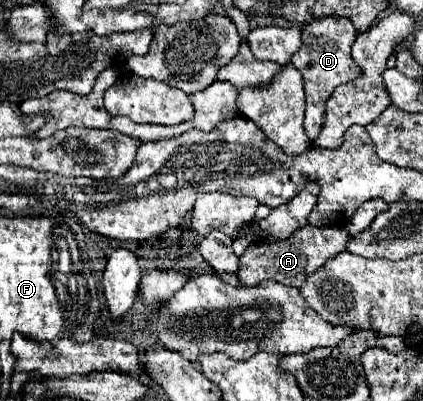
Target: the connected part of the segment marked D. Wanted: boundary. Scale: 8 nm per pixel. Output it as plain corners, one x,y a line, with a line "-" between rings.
324,18
314,20
302,28
302,46
292,56
292,64
304,76
304,90
306,90
306,118
304,130
314,142
322,130
324,116
326,116
326,100
332,96
334,88
346,82
352,82
362,74
360,66
352,60
350,48
356,40
356,30
348,18

